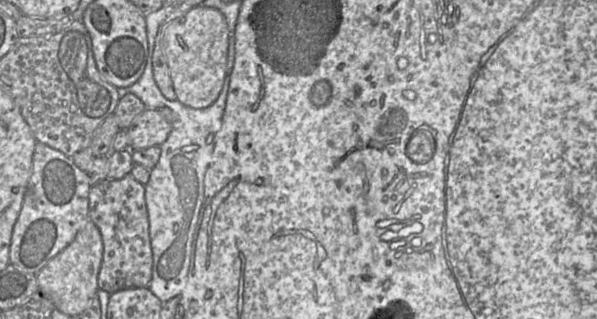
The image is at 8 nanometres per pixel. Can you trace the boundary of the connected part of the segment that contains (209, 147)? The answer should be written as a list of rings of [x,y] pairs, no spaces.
[[[152,53],[147,55],[146,66],[140,79],[129,87],[117,90],[120,98],[129,93],[136,95],[146,109],[168,107],[176,114],[171,132],[160,146],[160,158],[150,170],[150,178],[145,185],[153,257],[152,277],[148,289],[163,303],[180,296],[187,281],[192,237],[204,198],[204,178],[222,126],[230,79],[224,80],[218,98],[209,107],[190,108],[178,100],[170,101],[163,96],[154,80]]]

